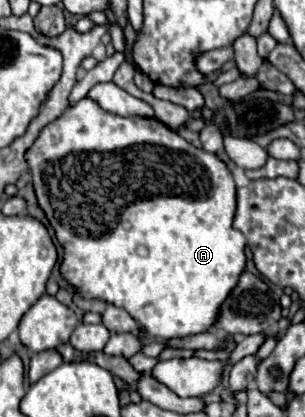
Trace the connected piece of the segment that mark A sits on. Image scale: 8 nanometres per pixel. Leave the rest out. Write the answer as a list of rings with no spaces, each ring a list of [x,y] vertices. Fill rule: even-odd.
[[[82,98],[80,102],[70,106],[60,118],[56,118],[52,124],[46,124],[40,136],[36,138],[36,142],[26,150],[24,156],[32,174],[32,184],[34,184],[38,206],[42,208],[48,222],[52,224],[56,238],[64,250],[64,258],[60,262],[60,274],[70,286],[78,290],[80,296],[88,300],[92,298],[104,300],[108,304],[128,310],[128,314],[150,336],[162,338],[162,340],[190,336],[190,334],[198,334],[198,332],[212,328],[212,324],[216,322],[216,308],[220,308],[220,304],[224,302],[224,296],[228,296],[228,292],[236,286],[236,280],[246,264],[246,258],[244,258],[246,236],[232,226],[234,212],[236,212],[236,184],[228,166],[216,154],[210,154],[202,148],[192,146],[178,132],[170,130],[166,124],[162,124],[156,118],[118,116],[100,108],[98,102],[90,98]]]

